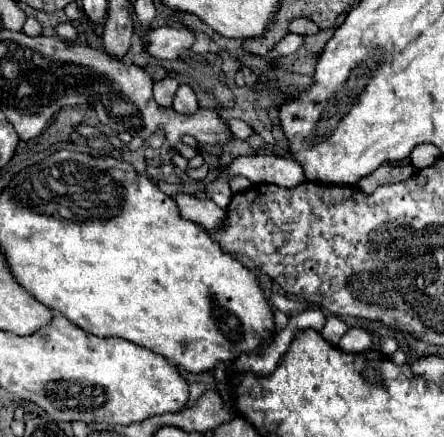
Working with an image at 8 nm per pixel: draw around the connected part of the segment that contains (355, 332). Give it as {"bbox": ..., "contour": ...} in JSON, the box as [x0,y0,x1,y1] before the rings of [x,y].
{"bbox":[338,327,372,353],"contour":[[[352,327],[338,343],[338,349],[342,351],[350,351],[350,353],[360,353],[360,351],[366,351],[368,347],[372,345],[372,339],[370,335],[360,329],[360,327]]]}

